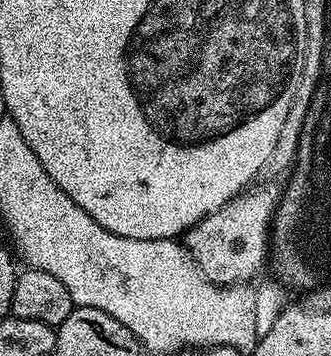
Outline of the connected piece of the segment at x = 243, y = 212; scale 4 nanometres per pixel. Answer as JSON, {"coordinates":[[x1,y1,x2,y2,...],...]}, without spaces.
{"coordinates":[[267,185,261,186,260,189,255,188,251,187,240,193,232,201,225,203,225,207,213,211,205,219,201,219,185,234,185,244,191,252,191,258,214,285,242,285,254,282,253,279,262,271,263,264,266,261,268,264,267,236,271,233,271,220,274,222,277,217,275,204,279,201,279,193]]}

